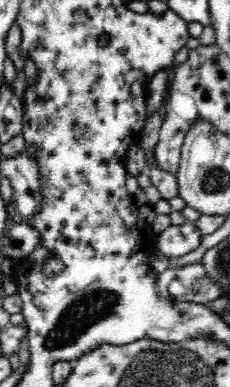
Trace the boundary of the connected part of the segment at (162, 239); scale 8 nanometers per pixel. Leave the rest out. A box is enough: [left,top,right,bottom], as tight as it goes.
[156,220,204,259]

